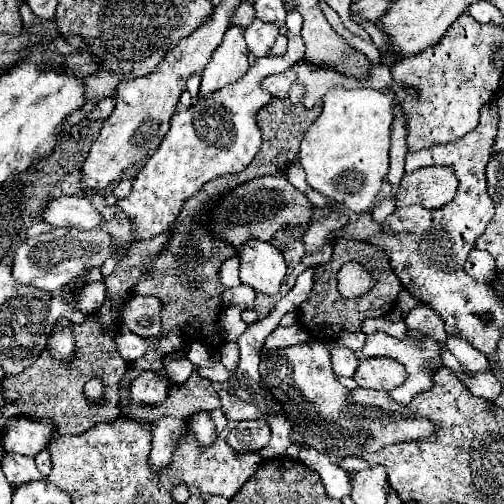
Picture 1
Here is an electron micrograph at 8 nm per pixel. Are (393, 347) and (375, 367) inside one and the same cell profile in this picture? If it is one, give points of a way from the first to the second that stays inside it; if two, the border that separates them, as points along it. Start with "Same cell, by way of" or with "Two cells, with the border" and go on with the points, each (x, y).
Two cells, with the border (360, 359), (384, 356), (397, 360), (397, 362), (400, 362), (405, 367), (405, 382), (389, 392)

